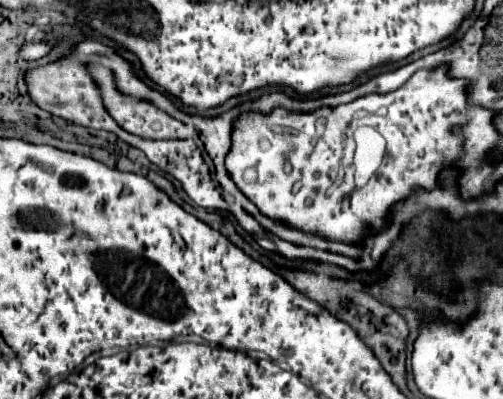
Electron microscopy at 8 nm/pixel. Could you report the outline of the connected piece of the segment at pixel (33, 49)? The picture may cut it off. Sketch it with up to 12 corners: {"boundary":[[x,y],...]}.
{"boundary":[[26,41],[20,59],[38,61],[52,51],[48,41]]}

